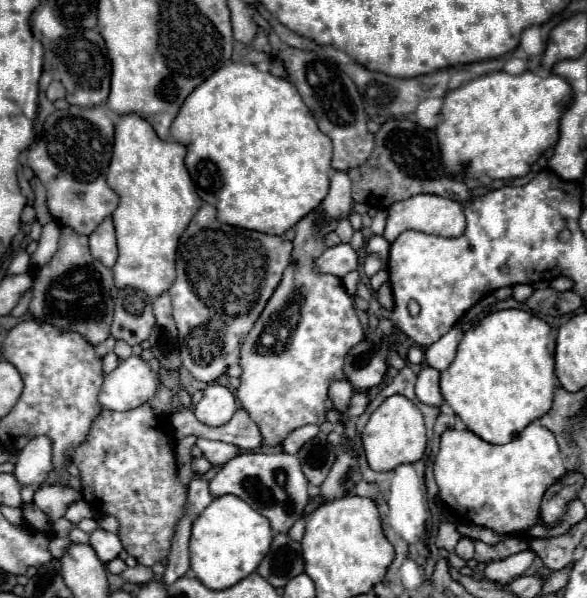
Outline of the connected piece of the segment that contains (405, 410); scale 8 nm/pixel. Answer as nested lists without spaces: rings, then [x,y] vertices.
[[[392,395],[370,415],[362,431],[362,445],[368,465],[374,471],[392,471],[398,465],[420,461],[426,449],[426,431],[420,409],[410,403],[410,399],[402,399],[402,395]]]

